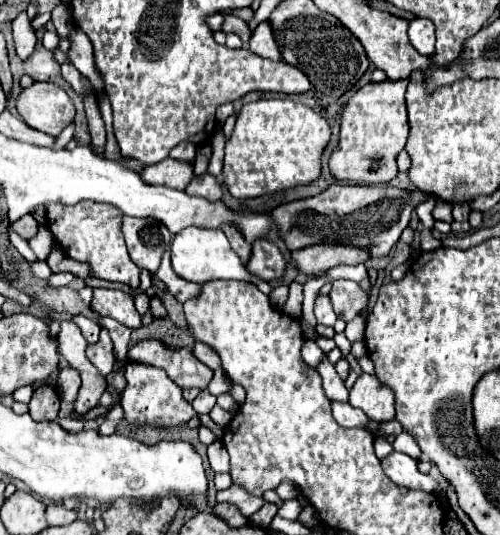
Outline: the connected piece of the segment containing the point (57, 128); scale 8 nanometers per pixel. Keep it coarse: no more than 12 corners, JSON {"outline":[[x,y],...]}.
{"outline":[[37,81],[17,97],[33,129],[57,137],[75,107],[57,83]]}

